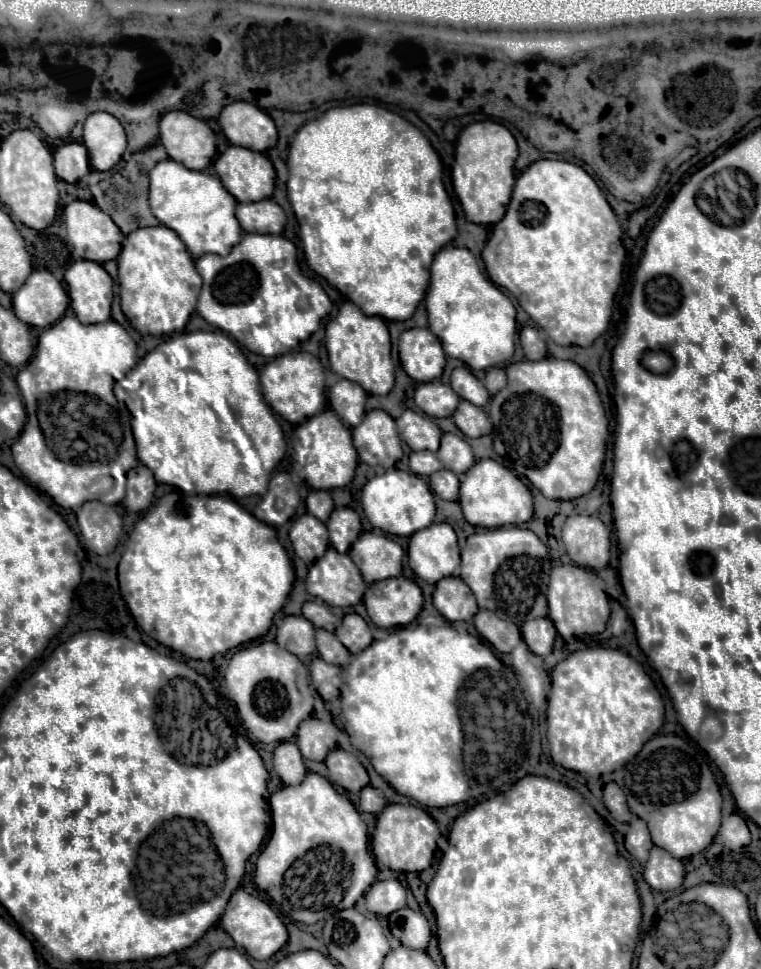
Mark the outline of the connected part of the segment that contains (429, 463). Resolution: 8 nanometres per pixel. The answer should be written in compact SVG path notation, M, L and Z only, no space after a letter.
M419 451L419 453L411 453L409 455L409 469L417 475L431 475L435 473L437 469L441 469L441 463L437 459L435 453L429 453L429 451Z

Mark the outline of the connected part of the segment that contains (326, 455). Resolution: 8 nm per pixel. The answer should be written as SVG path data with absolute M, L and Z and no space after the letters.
M325 409L317 417L311 417L298 425L292 444L290 471L292 476L296 475L309 488L331 491L353 481L357 469L357 451L353 449L351 429L347 429L331 409Z

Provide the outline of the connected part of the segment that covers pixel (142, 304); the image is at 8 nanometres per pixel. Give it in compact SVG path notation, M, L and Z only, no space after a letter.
M165 225L143 227L123 239L121 255L117 257L121 287L121 309L139 333L171 335L185 331L185 325L195 309L201 291L201 275L183 241Z

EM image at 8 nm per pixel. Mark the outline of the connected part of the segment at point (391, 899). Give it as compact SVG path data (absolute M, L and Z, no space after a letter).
M397 879L375 881L365 895L367 909L375 915L391 915L393 911L403 909L405 903L405 887Z

